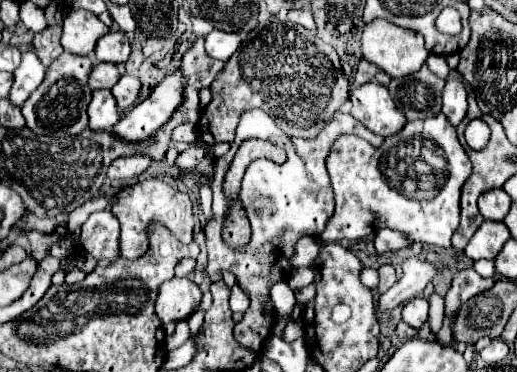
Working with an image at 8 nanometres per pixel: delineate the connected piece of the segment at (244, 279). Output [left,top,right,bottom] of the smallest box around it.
[205,109,383,351]

